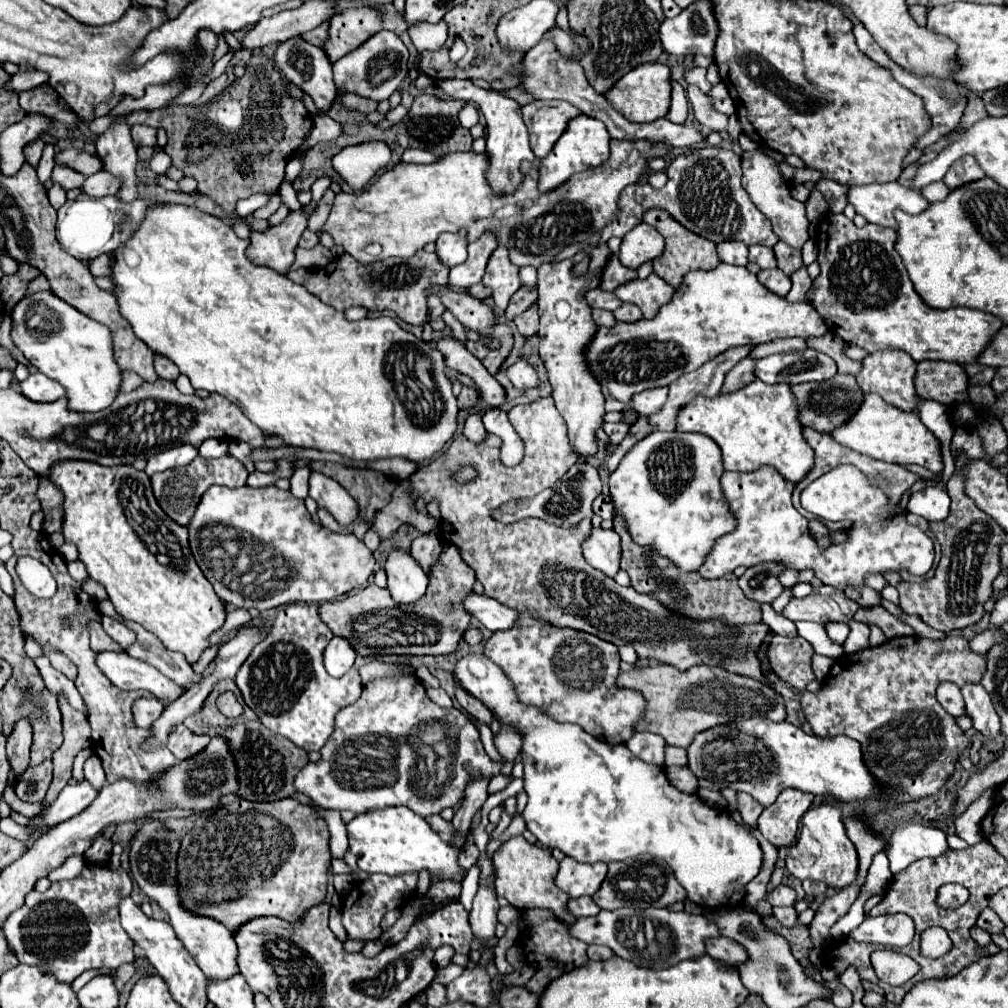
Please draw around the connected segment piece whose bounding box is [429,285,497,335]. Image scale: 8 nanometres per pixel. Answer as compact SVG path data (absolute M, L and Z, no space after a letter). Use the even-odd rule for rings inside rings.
M431 287L431 293L439 293L443 299L443 305L455 315L455 319L465 325L471 331L477 331L481 335L489 335L491 329L495 327L497 319L493 313L493 307L489 307L487 303L465 295L465 293L455 293L449 291L447 287Z

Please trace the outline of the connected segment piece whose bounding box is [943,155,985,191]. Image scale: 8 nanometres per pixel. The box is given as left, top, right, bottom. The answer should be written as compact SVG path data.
M967 155L967 157L957 159L957 161L949 167L947 175L943 177L943 183L953 191L955 187L963 187L963 185L967 185L967 183L971 183L971 181L979 181L979 179L983 179L983 177L985 177L985 175L983 175L981 167L977 165L977 161L975 161L971 155Z

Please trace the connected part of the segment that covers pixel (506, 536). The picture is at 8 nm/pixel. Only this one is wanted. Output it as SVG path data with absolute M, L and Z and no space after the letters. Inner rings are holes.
M551 397L513 407L509 411L509 421L525 447L519 465L505 467L501 463L499 437L489 433L485 443L473 445L465 435L459 435L447 453L421 467L409 479L415 495L421 495L425 501L439 501L439 533L443 541L459 549L461 559L477 573L477 579L485 587L485 595L511 609L541 617L555 627L571 627L575 631L599 635L599 639L607 639L617 647L631 643L639 659L665 663L679 671L695 665L717 665L771 685L755 655L769 633L763 621L745 627L727 627L727 623L719 623L719 619L695 623L693 619L669 611L651 595L617 585L611 577L593 569L581 555L581 543L589 535L591 523L565 531L533 517L513 525L503 525L489 517L491 509L497 509L510 497L533 497L553 487L579 459L579 453L567 439L567 425ZM459 465L473 465L479 473L477 479L465 485L455 483L451 475Z

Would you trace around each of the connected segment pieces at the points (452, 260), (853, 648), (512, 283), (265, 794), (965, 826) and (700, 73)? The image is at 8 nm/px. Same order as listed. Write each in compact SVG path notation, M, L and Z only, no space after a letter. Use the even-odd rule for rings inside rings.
M467 231L441 233L437 239L437 255L449 267L463 263L467 259Z
M851 621L849 627L851 627L851 633L847 641L843 643L845 653L857 653L861 649L867 649L869 647L869 627L859 621Z
M497 247L493 251L493 255L489 257L487 271L483 275L483 285L487 285L487 287L493 289L495 307L499 307L501 311L505 311L511 295L521 287L519 267L515 267L509 261L507 247Z
M233 679L220 680L216 683L205 700L202 711L203 713L200 713L202 723L199 721L199 717L193 717L193 719L188 717L183 723L197 734L205 731L203 728L209 727L211 737L219 735L219 737L227 739L231 753L235 755L235 763L239 767L239 791L237 791L239 797L253 801L253 803L271 803L271 801L279 801L279 799L295 795L293 779L307 765L307 751L295 747L289 739L275 735L267 727L263 727L259 723L259 717L245 704ZM225 691L232 691L243 705L243 715L237 717L235 723L234 719L228 719L220 713L216 705L217 698ZM191 721L193 721L193 725Z
M993 789L985 791L961 817L955 819L955 833L957 833L957 837L961 837L963 841L967 841L969 845L975 845L975 843L979 843L983 839L979 821L989 811L987 807L993 805L991 801L993 801Z
M695 67L695 69L691 69L689 73L687 73L687 83L695 83L697 87L703 87L701 91L709 97L709 89L711 89L711 83L705 79L705 69L701 69L701 67Z

